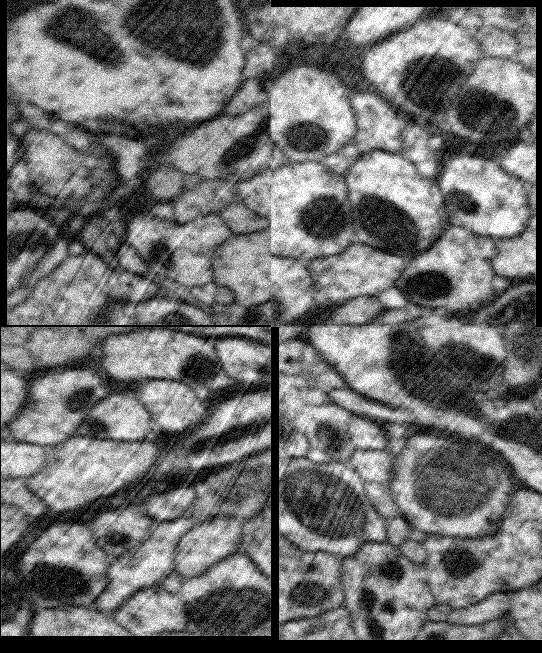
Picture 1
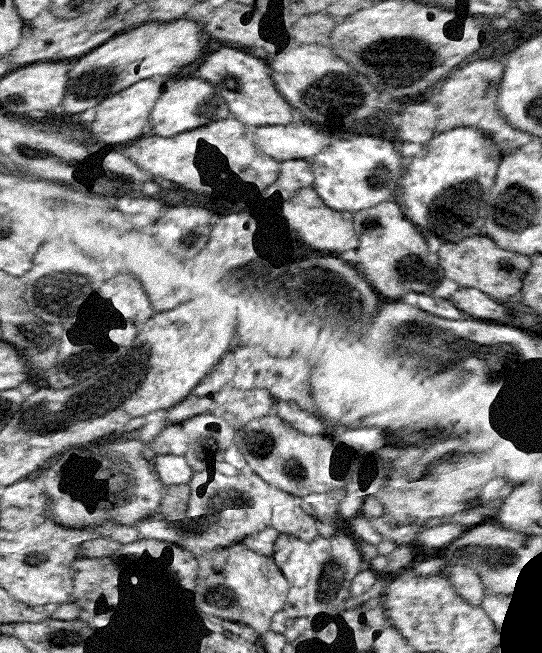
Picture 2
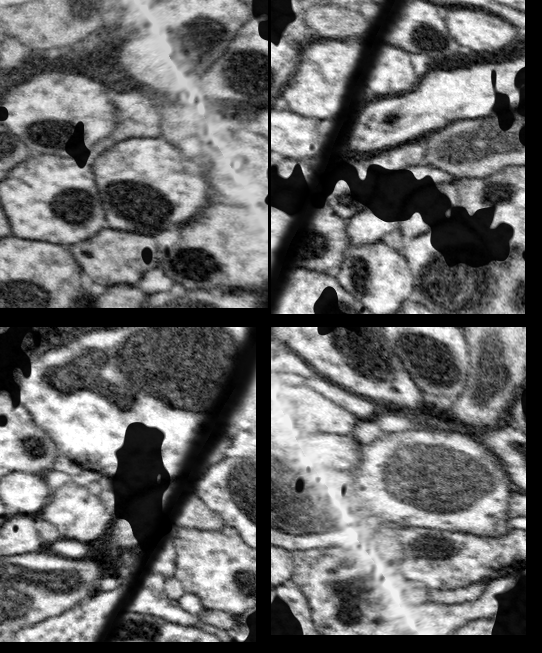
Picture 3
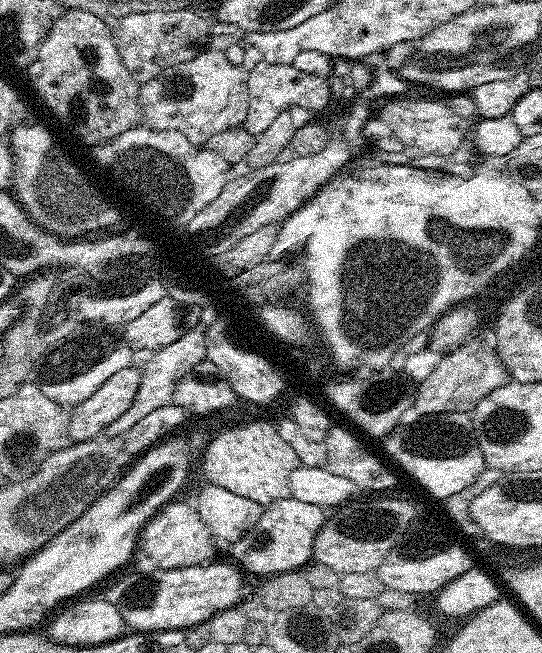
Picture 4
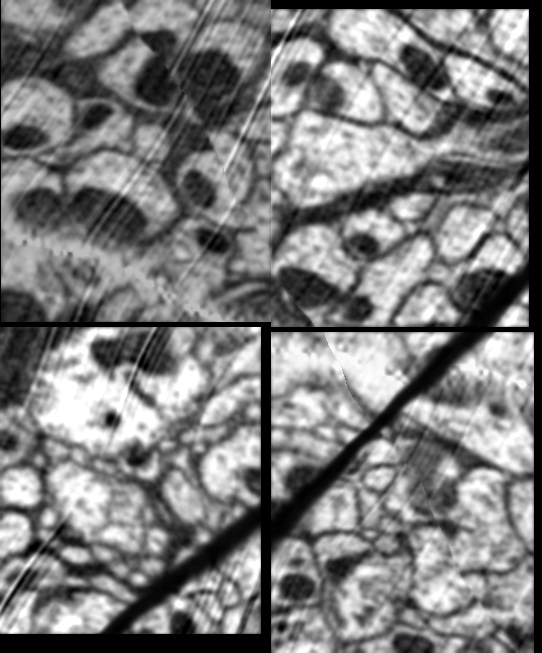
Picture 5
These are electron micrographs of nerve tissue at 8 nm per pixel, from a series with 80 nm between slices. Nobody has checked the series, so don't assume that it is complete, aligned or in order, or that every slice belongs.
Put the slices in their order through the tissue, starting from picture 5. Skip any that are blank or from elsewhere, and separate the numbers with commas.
5, 2, 1, 4, 3

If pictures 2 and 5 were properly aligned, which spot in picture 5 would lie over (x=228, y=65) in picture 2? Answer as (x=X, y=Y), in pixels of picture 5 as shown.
(x=308, y=53)

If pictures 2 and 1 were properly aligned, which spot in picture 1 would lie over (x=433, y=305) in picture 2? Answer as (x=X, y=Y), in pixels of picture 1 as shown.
(x=400, y=315)

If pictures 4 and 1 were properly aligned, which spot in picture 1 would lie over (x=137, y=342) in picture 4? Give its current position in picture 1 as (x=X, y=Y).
(x=174, y=606)

